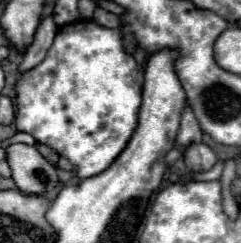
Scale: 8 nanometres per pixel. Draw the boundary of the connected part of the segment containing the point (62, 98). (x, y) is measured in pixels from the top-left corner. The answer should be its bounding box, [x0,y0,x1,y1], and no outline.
[16,20,144,178]

